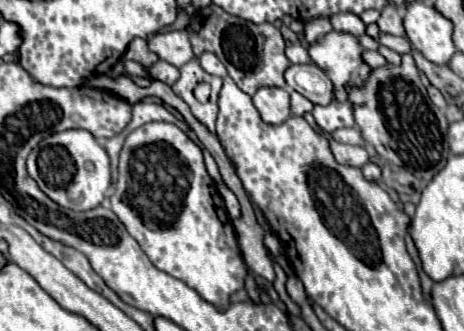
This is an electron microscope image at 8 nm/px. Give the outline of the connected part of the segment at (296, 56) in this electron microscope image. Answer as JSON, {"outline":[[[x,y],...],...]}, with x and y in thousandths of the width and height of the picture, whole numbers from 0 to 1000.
{"outline":[[[640,130],[640,136],[619,136],[614,166],[619,166],[619,178],[623,178],[627,190],[636,190],[636,196],[666,196],[666,190],[675,190],[675,184],[666,184],[666,160],[662,160],[662,148],[657,148],[649,130]]]}

